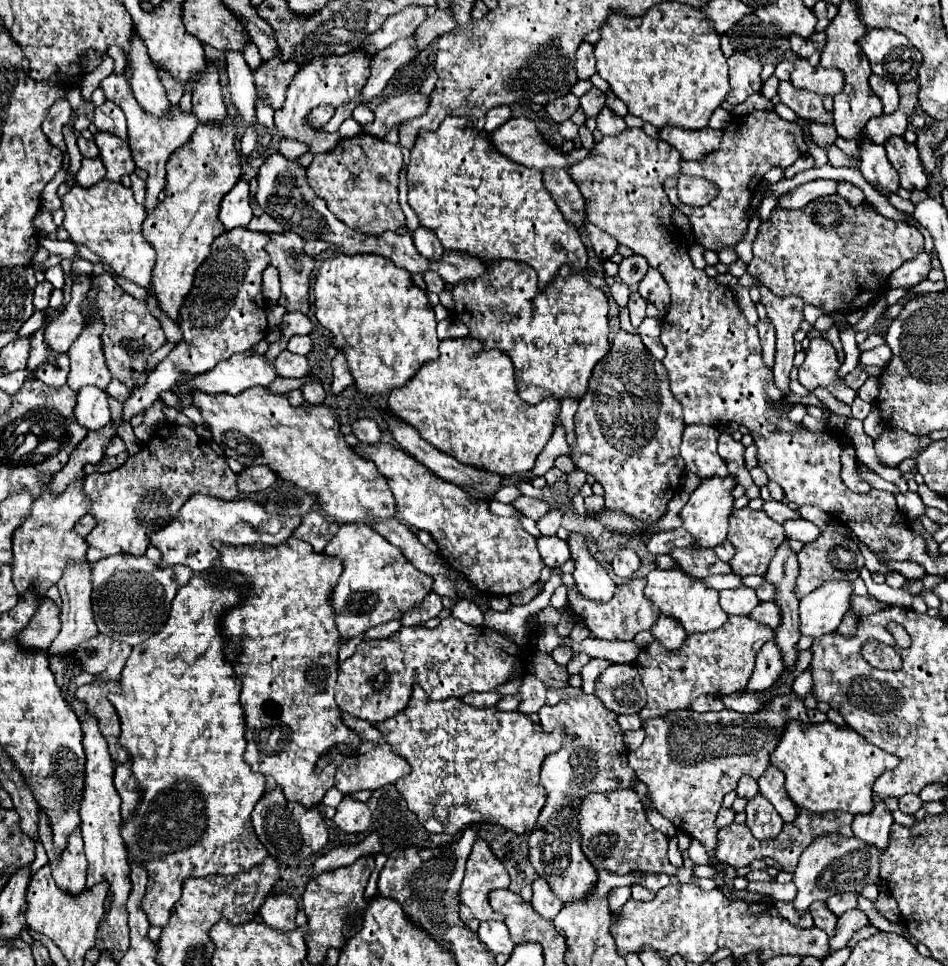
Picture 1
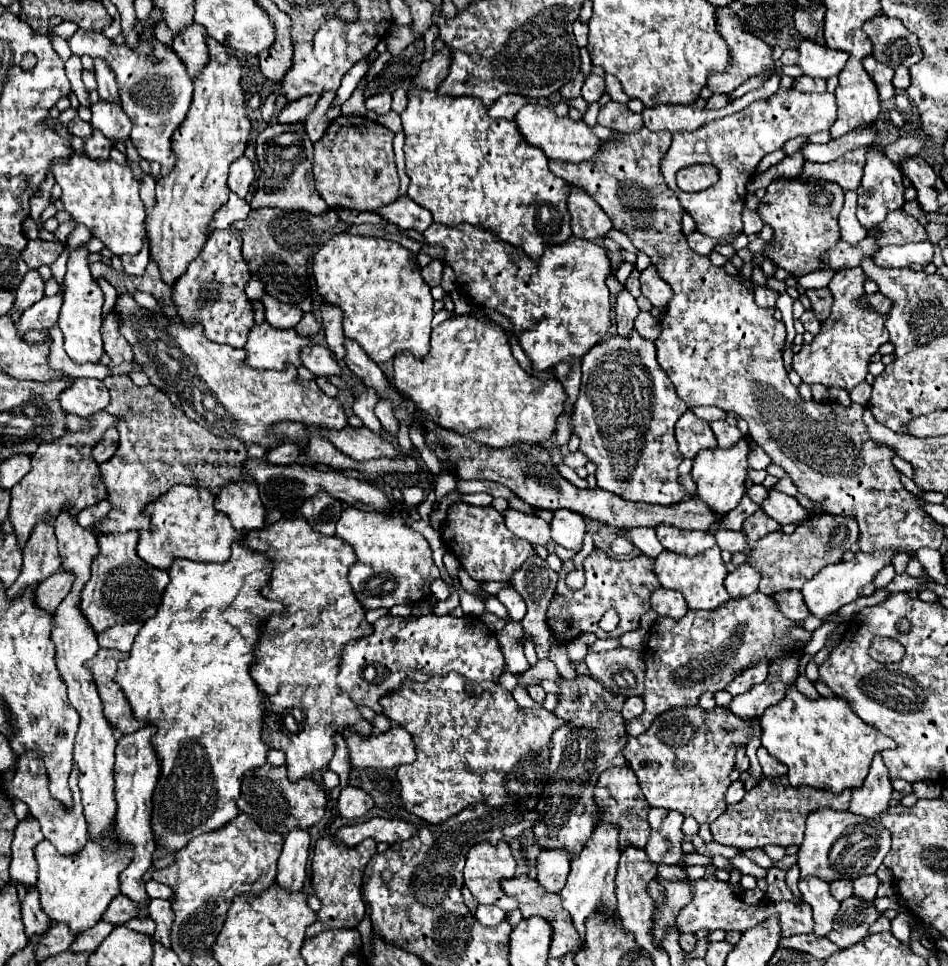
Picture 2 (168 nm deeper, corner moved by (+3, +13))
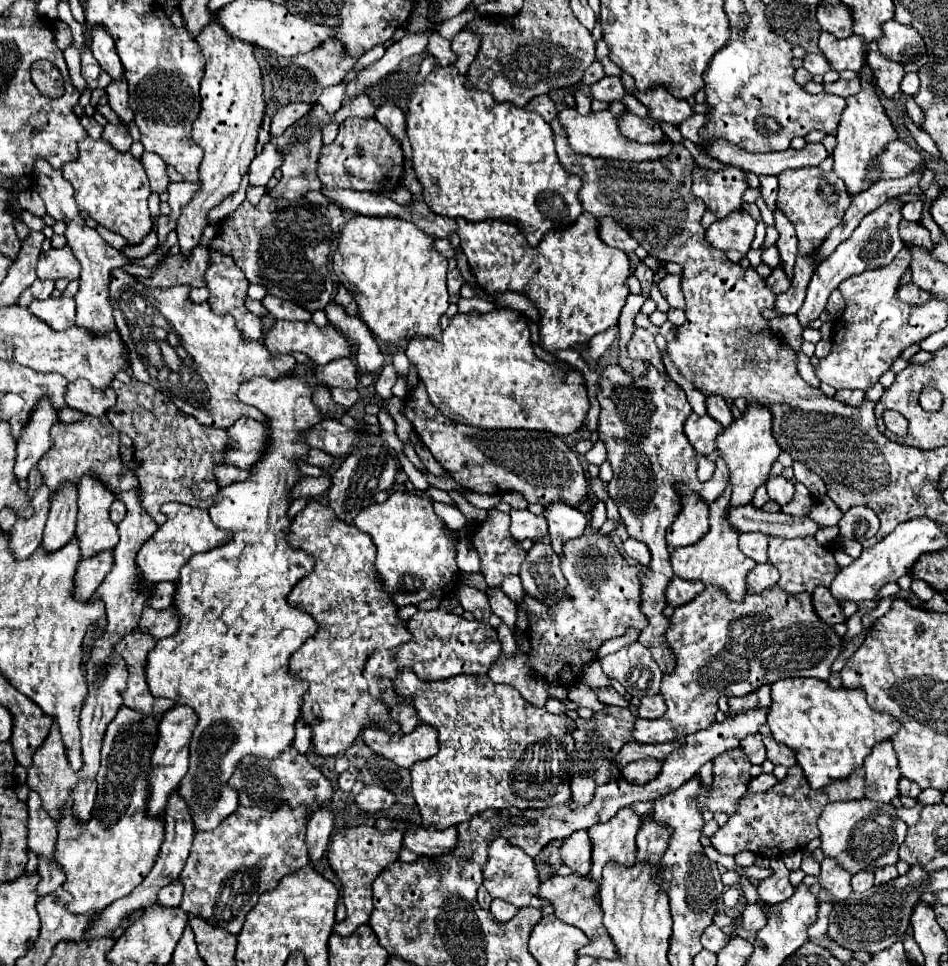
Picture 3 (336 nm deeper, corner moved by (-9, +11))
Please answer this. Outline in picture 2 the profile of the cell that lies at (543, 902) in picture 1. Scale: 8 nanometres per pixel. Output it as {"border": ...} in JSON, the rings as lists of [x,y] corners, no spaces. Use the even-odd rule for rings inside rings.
{"border":[[[541,850],[537,858],[537,882],[549,892],[559,894],[569,874],[569,860],[563,850]]]}

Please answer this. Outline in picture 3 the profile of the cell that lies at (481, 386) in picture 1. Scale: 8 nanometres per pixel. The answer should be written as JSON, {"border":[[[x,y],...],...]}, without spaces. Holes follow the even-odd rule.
{"border":[[[495,308],[493,312],[455,314],[443,330],[441,340],[411,340],[407,346],[411,364],[417,366],[419,380],[427,386],[429,400],[453,422],[473,424],[485,430],[545,430],[557,436],[567,436],[579,430],[589,412],[589,398],[583,374],[575,368],[565,370],[557,364],[547,364],[533,352],[527,318],[515,310]]]}

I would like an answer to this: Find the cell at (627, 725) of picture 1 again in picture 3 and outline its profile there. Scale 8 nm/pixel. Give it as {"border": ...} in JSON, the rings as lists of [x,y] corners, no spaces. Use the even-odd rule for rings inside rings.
{"border":[[[661,694],[641,698],[641,706],[639,706],[639,718],[655,720],[655,718],[661,718],[665,712],[667,712],[667,706],[665,706],[665,700],[663,700],[663,696],[661,696]]]}

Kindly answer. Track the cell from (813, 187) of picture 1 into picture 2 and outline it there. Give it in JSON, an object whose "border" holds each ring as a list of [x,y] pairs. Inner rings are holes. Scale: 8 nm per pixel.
{"border":[[[857,148],[833,162],[823,162],[823,164],[805,162],[805,168],[799,178],[811,178],[811,176],[823,178],[823,180],[837,182],[843,190],[857,190],[861,176],[863,176],[865,152],[867,148]]]}

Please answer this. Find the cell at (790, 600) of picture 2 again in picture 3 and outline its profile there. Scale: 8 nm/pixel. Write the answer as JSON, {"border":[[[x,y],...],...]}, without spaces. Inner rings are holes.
{"border":[[[815,588],[813,592],[813,604],[815,604],[815,612],[819,614],[819,618],[827,624],[839,624],[839,622],[847,622],[847,618],[843,616],[843,610],[839,604],[835,604],[835,598],[831,596],[829,588]]]}

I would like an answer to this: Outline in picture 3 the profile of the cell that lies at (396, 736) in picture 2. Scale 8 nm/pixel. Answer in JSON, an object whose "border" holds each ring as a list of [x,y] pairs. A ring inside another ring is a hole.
{"border":[[[419,724],[411,734],[391,734],[385,730],[365,728],[363,740],[373,752],[389,758],[401,768],[411,768],[415,762],[433,758],[439,750],[437,730],[429,724]]]}

